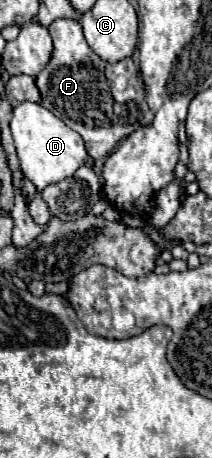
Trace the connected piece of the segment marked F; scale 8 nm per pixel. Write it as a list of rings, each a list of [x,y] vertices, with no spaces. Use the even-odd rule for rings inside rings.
[[[68,18],[56,20],[50,26],[50,36],[54,40],[54,54],[48,66],[36,78],[36,84],[42,94],[42,106],[48,108],[60,120],[64,120],[66,126],[70,126],[84,138],[86,150],[94,160],[106,158],[106,154],[110,154],[120,140],[130,136],[136,128],[152,122],[154,114],[146,104],[146,90],[144,86],[140,88],[138,80],[124,78],[124,74],[132,74],[130,70],[124,72],[124,70],[116,70],[114,66],[114,74],[108,74],[108,64],[106,62],[100,64],[100,58],[86,44],[80,22]],[[116,78],[118,82],[122,82],[118,86],[128,86],[128,88],[120,88],[120,96],[118,96],[120,102],[112,94],[112,82],[116,82]],[[100,100],[108,100],[106,104],[102,104],[102,108],[106,110],[100,110]]]

